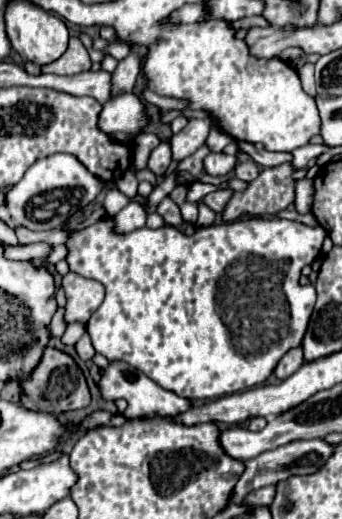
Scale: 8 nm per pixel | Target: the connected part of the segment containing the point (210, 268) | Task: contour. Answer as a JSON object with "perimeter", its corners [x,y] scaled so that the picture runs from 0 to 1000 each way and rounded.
{"perimeter":[[[310,416],[257,439],[205,447],[193,505],[205,524],[287,539],[310,555],[298,590],[251,624],[287,682],[316,694],[386,701],[480,751],[532,767],[626,771],[766,740],[813,694],[860,663],[883,659],[924,582],[924,559],[912,551],[877,551],[877,520],[901,509],[889,497],[924,497],[936,489],[947,459],[953,443],[942,435],[895,435],[819,420],[620,432],[579,439],[561,455],[532,451],[509,435],[462,443],[421,435],[351,451],[333,447],[333,424]]]}

